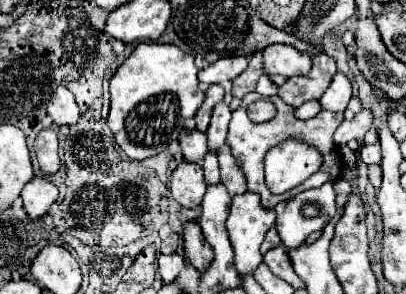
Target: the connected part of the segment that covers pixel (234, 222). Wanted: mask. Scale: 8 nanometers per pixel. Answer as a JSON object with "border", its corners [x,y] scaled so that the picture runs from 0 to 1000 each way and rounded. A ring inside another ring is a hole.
{"border":[[[603,650],[599,663],[574,670],[564,738],[559,738],[559,786],[564,786],[569,833],[579,847],[579,908],[599,942],[608,929],[623,929],[645,895],[648,871],[640,861],[640,837],[648,827],[653,793],[672,765],[677,765],[677,718],[672,711],[648,711],[648,697],[638,684],[638,663],[628,663],[623,650]]]}

